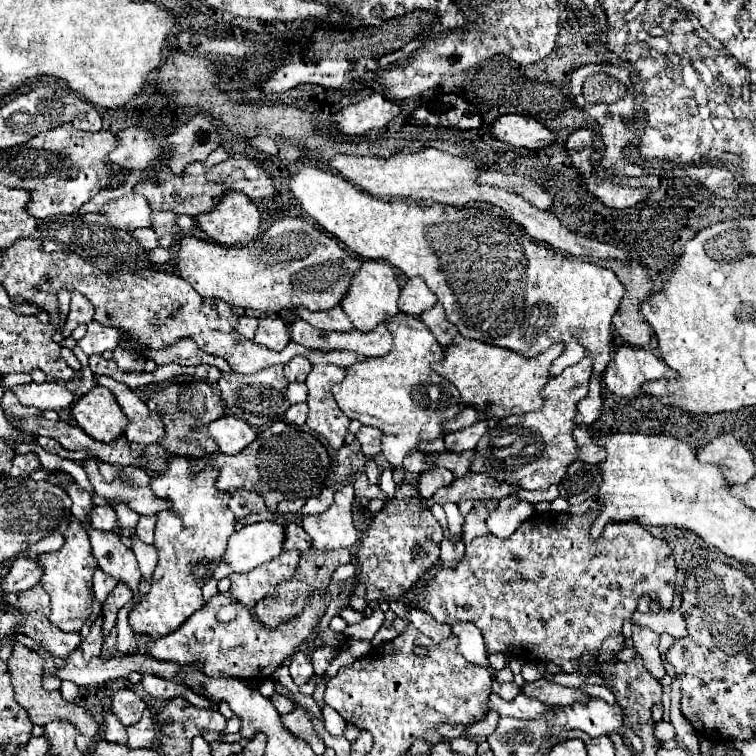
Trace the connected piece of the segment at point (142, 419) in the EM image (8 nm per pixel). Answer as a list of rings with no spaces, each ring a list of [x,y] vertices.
[[[95,375],[95,381],[115,395],[121,411],[125,413],[129,421],[125,427],[127,439],[137,445],[159,445],[159,441],[165,437],[165,429],[159,417],[147,411],[147,405],[125,383],[119,383],[109,375]]]

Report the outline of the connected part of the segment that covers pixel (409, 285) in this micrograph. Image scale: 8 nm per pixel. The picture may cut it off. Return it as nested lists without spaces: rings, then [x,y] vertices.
[[[413,277],[409,279],[399,295],[399,311],[419,317],[423,311],[431,309],[437,303],[435,293],[431,293],[427,289],[427,285],[423,285],[421,277]]]

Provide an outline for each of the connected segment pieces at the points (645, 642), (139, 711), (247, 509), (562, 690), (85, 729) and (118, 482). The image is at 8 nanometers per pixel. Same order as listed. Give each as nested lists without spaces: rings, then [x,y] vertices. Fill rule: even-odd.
[[[635,625],[633,627],[633,647],[635,647],[637,655],[643,659],[645,669],[655,679],[661,679],[665,675],[665,669],[663,669],[661,655],[657,651],[657,647],[659,647],[659,635],[655,631],[647,629],[647,627]]]
[[[119,689],[113,695],[113,705],[111,711],[113,715],[127,727],[133,725],[135,721],[139,721],[139,717],[143,715],[145,703],[131,691],[131,689]]]
[[[235,489],[235,491],[227,491],[231,495],[229,499],[229,507],[235,513],[235,517],[247,517],[249,513],[265,513],[265,505],[263,499],[247,489]]]
[[[545,679],[525,683],[521,689],[523,689],[523,695],[539,699],[545,705],[569,705],[571,701],[583,701],[583,697],[587,697],[579,689],[555,685],[555,683],[549,683]]]
[[[17,641],[13,643],[13,653],[11,653],[7,665],[9,665],[9,675],[13,677],[11,683],[13,683],[13,689],[15,689],[15,701],[29,713],[29,719],[31,719],[33,725],[47,725],[49,721],[61,719],[61,721],[73,723],[73,725],[79,729],[81,735],[93,737],[93,735],[97,733],[99,723],[93,721],[93,717],[87,713],[85,707],[75,705],[75,703],[65,703],[65,701],[61,699],[61,693],[59,693],[59,691],[49,693],[49,691],[43,689],[43,685],[41,685],[43,663],[45,663],[45,661],[43,661],[35,651],[31,651],[29,647],[25,647],[25,645],[17,643]]]
[[[85,459],[81,467],[91,481],[93,493],[107,499],[109,503],[125,503],[139,515],[153,515],[171,509],[169,501],[153,493],[151,477],[141,467],[121,467],[121,471],[111,483],[107,483],[99,473],[99,463],[95,459]]]

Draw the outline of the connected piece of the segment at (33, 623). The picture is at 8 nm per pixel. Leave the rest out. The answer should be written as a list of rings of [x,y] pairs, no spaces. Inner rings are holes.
[[[39,613],[21,619],[19,625],[15,625],[15,631],[41,643],[51,655],[57,655],[57,657],[67,657],[67,653],[75,651],[81,643],[79,635],[63,633],[61,629],[51,625],[47,617],[39,615]]]

